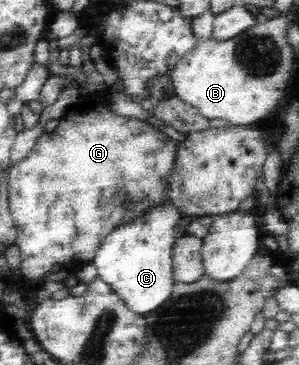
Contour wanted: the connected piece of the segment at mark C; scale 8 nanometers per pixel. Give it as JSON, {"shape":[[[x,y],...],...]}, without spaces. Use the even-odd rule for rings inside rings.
{"shape":[[[164,202],[147,209],[147,213],[127,224],[119,225],[113,229],[102,242],[95,254],[92,263],[97,268],[98,277],[111,287],[126,308],[138,314],[145,315],[158,309],[166,303],[174,287],[173,278],[173,245],[180,234],[177,229],[181,213],[172,202]]]}

